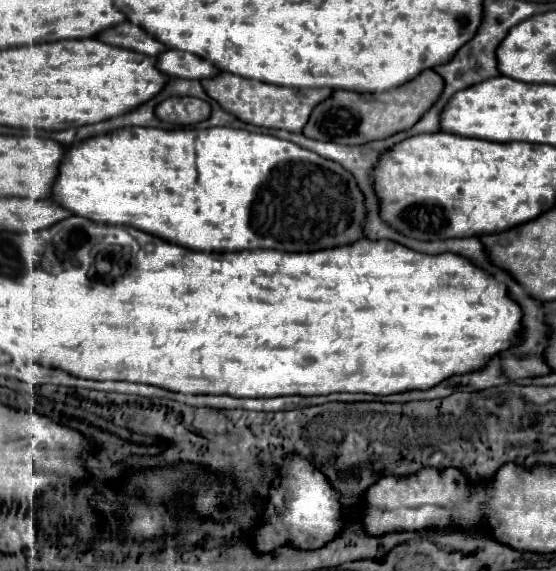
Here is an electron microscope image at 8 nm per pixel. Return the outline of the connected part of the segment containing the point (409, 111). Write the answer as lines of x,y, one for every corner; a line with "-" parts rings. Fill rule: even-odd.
432,69
420,73
410,83
404,83
400,87
394,87
384,93
376,93
376,115
374,115
374,95
362,93
358,99
358,93
348,91
334,91
330,99
316,105
312,119
304,127
304,135
318,141
334,141
340,145
364,145
368,141
380,141
390,135
396,135
400,131
408,131
442,95
444,79
-
350,97
352,97
352,119
350,119

